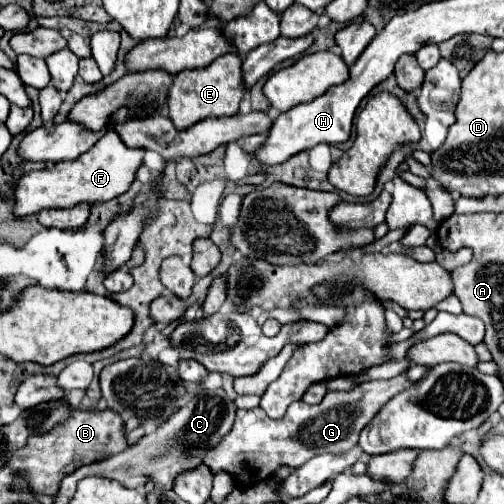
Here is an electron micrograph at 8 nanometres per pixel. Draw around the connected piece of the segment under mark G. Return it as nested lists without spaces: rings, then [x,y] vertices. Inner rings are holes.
[[[404,371],[386,381],[360,383],[350,391],[328,391],[318,405],[306,405],[302,401],[292,403],[284,419],[278,421],[268,419],[262,407],[238,409],[232,431],[224,435],[224,439],[220,439],[220,443],[212,447],[208,455],[204,455],[204,463],[212,469],[212,473],[228,471],[236,481],[240,481],[236,475],[244,465],[266,469],[272,475],[280,465],[290,465],[296,469],[314,455],[344,455],[344,451],[350,451],[358,443],[358,433],[374,419],[380,407],[410,385],[412,381],[408,379],[408,371]]]

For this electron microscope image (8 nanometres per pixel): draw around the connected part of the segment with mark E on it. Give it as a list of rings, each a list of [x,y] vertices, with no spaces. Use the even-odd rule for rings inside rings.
[[[226,53],[208,67],[178,73],[168,91],[168,107],[170,107],[170,119],[174,127],[188,129],[190,125],[206,117],[224,117],[224,115],[238,113],[240,101],[244,97],[240,67],[242,67],[242,59],[236,53]]]

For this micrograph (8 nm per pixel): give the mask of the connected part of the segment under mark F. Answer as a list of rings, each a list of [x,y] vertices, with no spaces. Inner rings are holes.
[[[120,107],[116,115],[106,123],[106,133],[80,157],[74,161],[60,161],[52,169],[42,169],[42,171],[32,171],[20,179],[16,187],[16,207],[14,213],[18,217],[38,213],[42,209],[64,209],[64,207],[74,207],[76,203],[98,203],[98,201],[110,201],[118,195],[122,195],[130,183],[134,181],[134,175],[138,167],[142,165],[142,157],[146,149],[128,149],[120,135],[114,131],[114,123],[126,123],[136,113],[128,107]]]

